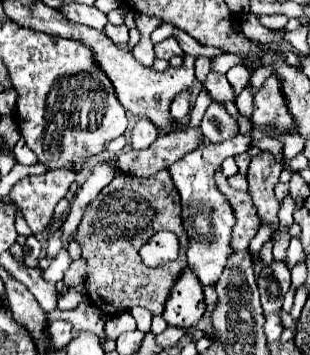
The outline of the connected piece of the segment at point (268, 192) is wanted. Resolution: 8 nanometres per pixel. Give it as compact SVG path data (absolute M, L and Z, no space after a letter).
M262 151L260 155L252 157L248 167L248 191L254 199L254 205L258 209L258 215L264 225L270 225L274 229L274 235L278 231L278 209L280 201L274 197L274 187L278 183L278 177L282 173L282 161L270 151Z

